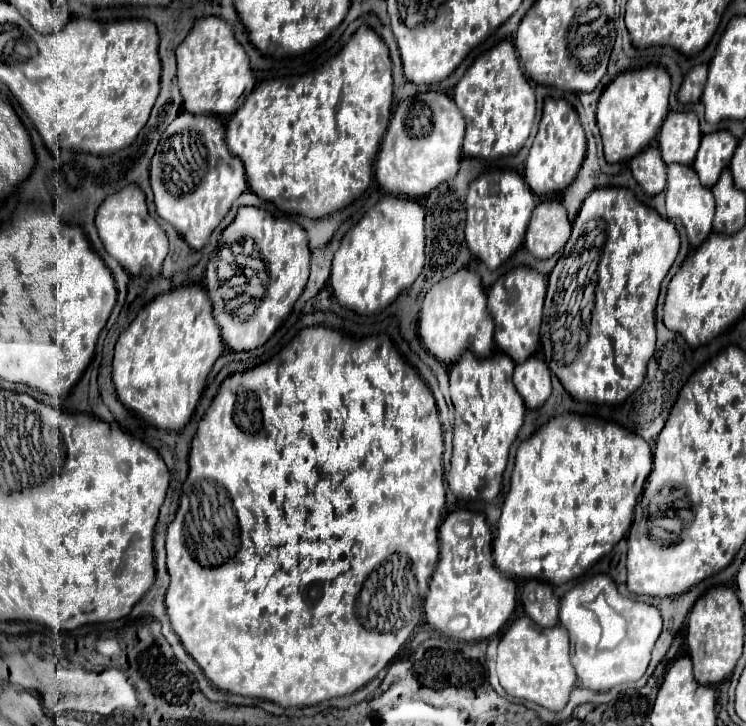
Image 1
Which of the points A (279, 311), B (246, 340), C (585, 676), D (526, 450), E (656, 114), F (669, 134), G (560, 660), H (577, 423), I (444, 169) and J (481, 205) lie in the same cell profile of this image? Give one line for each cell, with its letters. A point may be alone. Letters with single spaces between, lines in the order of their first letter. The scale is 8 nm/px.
A B
C
D H
E
F
G
I
J

